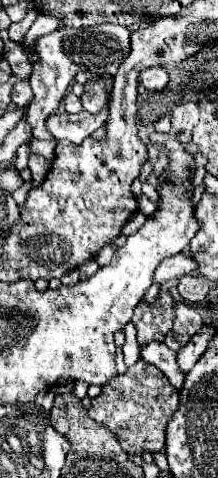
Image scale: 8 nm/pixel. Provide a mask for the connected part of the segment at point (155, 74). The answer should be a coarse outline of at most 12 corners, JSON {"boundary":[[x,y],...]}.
{"boundary":[[147,67],[139,83],[149,91],[167,87],[169,75],[163,67]]}

